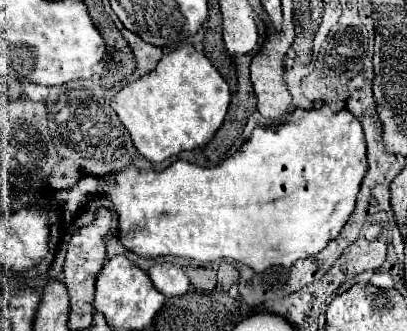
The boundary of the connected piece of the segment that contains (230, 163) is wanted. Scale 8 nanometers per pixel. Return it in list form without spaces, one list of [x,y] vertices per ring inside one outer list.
[[[317,105],[313,109],[301,109],[295,107],[287,119],[279,125],[269,125],[269,127],[255,127],[251,133],[251,139],[229,159],[225,159],[221,165],[215,167],[199,167],[193,165],[189,161],[175,161],[173,165],[169,165],[163,171],[155,171],[155,169],[147,169],[141,171],[135,165],[127,165],[123,171],[115,173],[113,183],[103,181],[99,183],[95,193],[87,193],[81,203],[79,203],[79,211],[85,211],[85,207],[93,201],[93,199],[107,199],[111,203],[111,209],[117,213],[117,231],[119,231],[119,241],[123,243],[125,249],[137,253],[139,257],[149,257],[149,259],[157,259],[163,255],[171,255],[171,257],[181,257],[181,259],[197,259],[201,263],[205,261],[237,261],[237,263],[245,263],[249,265],[253,271],[261,273],[273,265],[283,265],[289,267],[293,265],[297,259],[307,259],[311,255],[321,253],[329,241],[333,241],[341,229],[345,227],[345,223],[349,221],[353,209],[355,209],[355,201],[357,201],[357,193],[361,189],[363,177],[367,173],[369,165],[367,165],[367,145],[365,145],[365,135],[363,135],[363,127],[359,123],[359,119],[355,119],[355,115],[349,113],[349,109],[331,109],[329,105]]]

